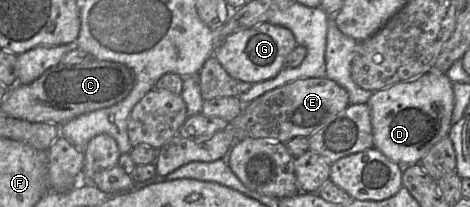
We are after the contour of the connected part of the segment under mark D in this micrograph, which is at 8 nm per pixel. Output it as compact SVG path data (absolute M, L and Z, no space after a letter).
M432 71L386 88L374 91L368 99L371 111L374 147L380 150L391 161L403 167L419 163L429 149L444 136L448 136L452 126L451 118L454 108L453 82L446 73Z

